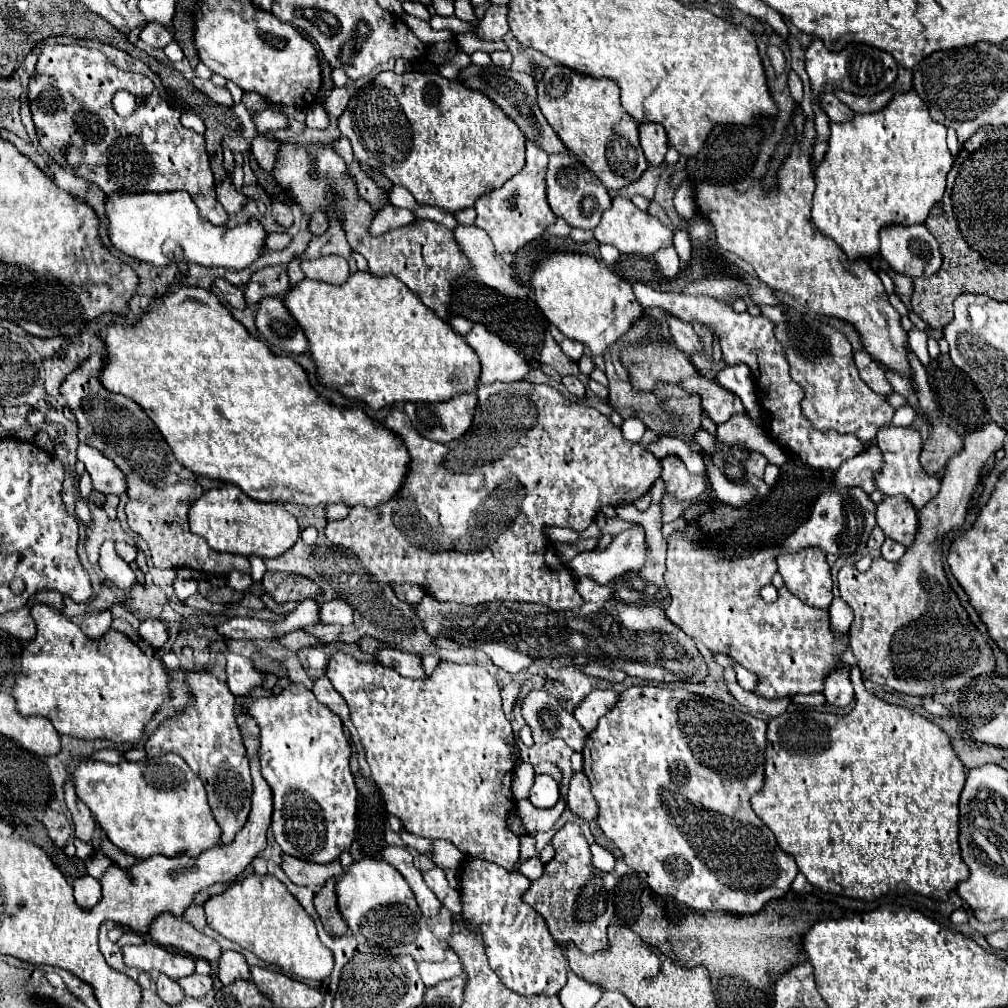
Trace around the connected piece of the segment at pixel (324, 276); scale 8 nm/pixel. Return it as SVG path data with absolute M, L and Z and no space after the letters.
M327 255L313 261L301 261L301 269L307 279L317 279L331 285L343 285L349 277L347 259L339 255Z

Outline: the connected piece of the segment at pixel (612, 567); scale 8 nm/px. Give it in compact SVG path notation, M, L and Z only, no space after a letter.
M633 523L627 531L615 535L605 551L579 553L567 567L575 577L593 577L597 583L609 583L627 571L641 569L647 553L645 529L643 525Z

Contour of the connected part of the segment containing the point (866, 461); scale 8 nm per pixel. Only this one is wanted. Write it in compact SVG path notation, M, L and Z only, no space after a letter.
M871 445L865 449L865 453L859 453L857 457L851 457L845 461L837 473L835 473L835 485L837 487L861 487L865 493L873 493L875 487L875 475L883 469L883 455L881 451Z

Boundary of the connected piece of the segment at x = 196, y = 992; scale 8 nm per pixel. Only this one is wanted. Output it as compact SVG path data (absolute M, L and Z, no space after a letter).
M189 975L189 977L183 977L179 979L179 985L183 987L185 995L187 997L193 997L193 999L203 999L207 993L213 991L213 979L209 975Z

